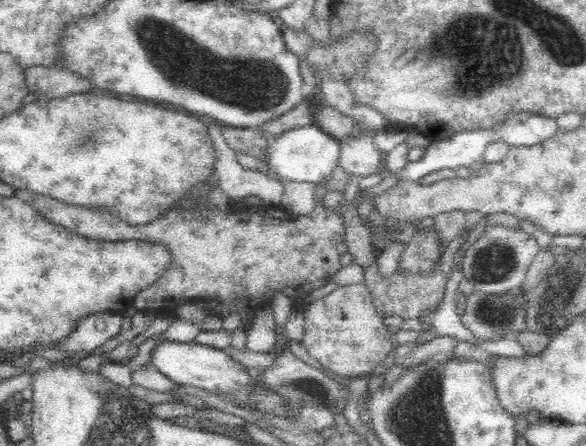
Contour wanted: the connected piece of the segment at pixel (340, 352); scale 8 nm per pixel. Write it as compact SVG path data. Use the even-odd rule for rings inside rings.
M341 285L302 311L306 330L304 346L308 354L326 371L342 378L367 376L390 360L396 346L393 335L373 308L365 285Z

